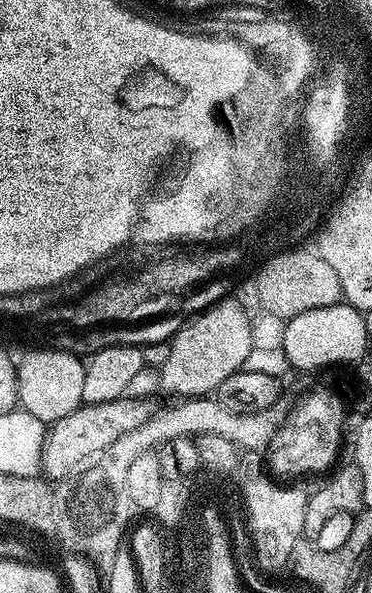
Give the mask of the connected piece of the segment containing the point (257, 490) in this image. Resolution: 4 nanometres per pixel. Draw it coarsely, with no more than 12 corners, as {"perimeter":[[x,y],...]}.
{"perimeter":[[253,474],[241,483],[264,569],[288,567],[309,494]]}

